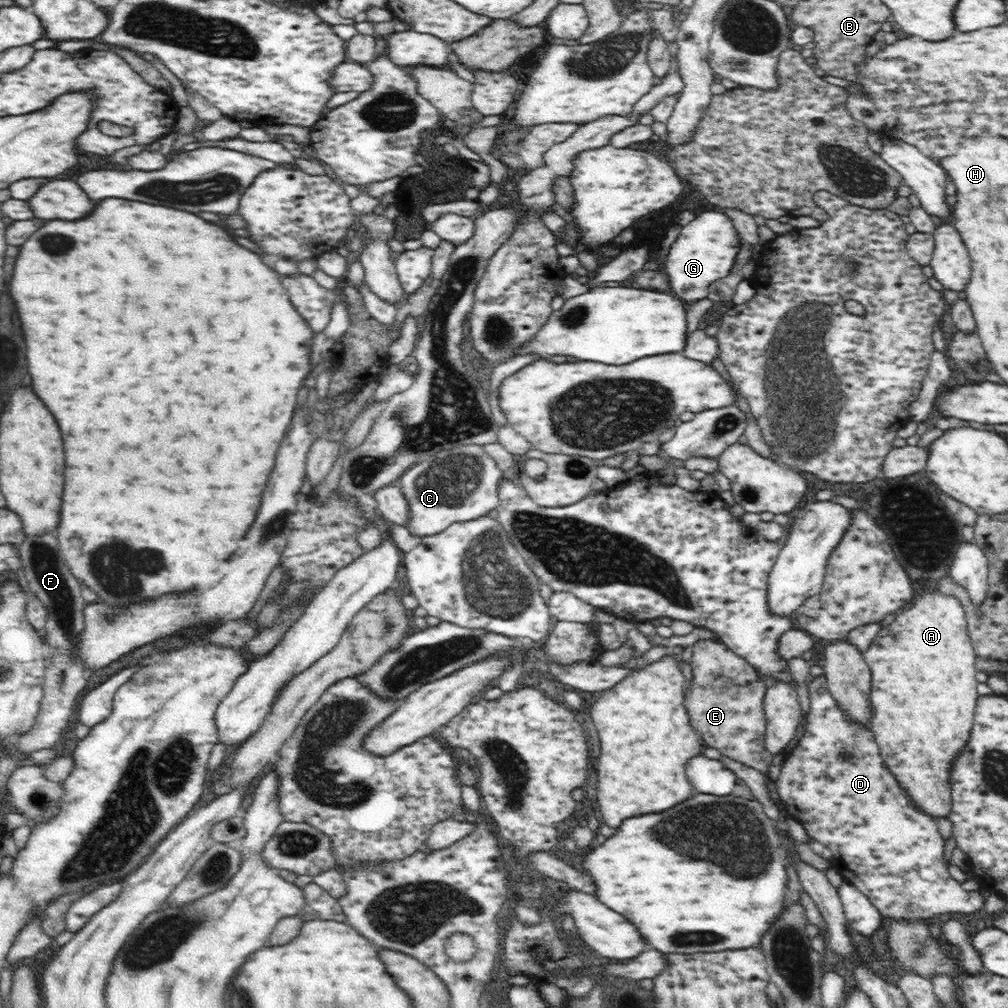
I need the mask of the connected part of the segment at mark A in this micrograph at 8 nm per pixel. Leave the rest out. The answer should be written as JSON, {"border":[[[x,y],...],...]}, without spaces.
{"border":[[[928,590],[924,594],[920,594],[920,598],[916,598],[912,602],[912,606],[904,612],[900,612],[896,616],[896,620],[883,627],[882,633],[872,640],[872,644],[863,652],[864,660],[868,663],[871,670],[868,694],[868,709],[871,709],[871,719],[869,720],[869,728],[873,732],[873,737],[879,746],[882,758],[886,766],[892,771],[899,782],[900,787],[906,791],[910,801],[916,807],[934,818],[935,820],[947,818],[951,808],[951,792],[949,792],[949,770],[953,760],[957,754],[964,748],[964,742],[967,742],[969,730],[973,725],[973,714],[975,713],[979,695],[976,691],[978,688],[978,680],[976,680],[976,653],[971,641],[971,635],[968,634],[968,625],[966,612],[969,611],[961,599],[957,599],[954,595],[948,595],[938,590]]]}

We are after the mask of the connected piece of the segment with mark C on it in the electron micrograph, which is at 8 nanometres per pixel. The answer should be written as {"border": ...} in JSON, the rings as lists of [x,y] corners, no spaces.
{"border":[[[470,443],[468,446],[439,448],[398,478],[402,486],[400,490],[404,493],[410,509],[409,532],[415,536],[432,536],[446,530],[451,524],[476,521],[476,518],[486,516],[488,512],[498,508],[502,478],[502,470],[496,466],[496,462],[484,451],[482,445]]]}

